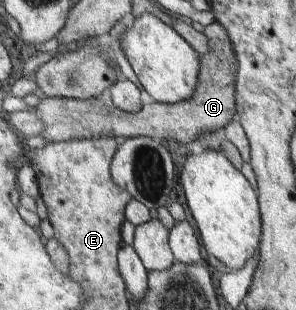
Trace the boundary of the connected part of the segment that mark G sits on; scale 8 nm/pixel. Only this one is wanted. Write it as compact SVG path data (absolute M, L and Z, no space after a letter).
M210 25L210 37L214 37L214 51L200 54L200 75L194 97L180 103L154 102L138 113L124 113L109 100L108 96L93 99L49 97L39 101L36 115L44 121L40 137L47 144L67 141L78 137L132 138L147 136L153 139L174 139L183 144L200 139L204 133L214 133L224 128L235 117L234 75L236 60L226 30L222 25Z

